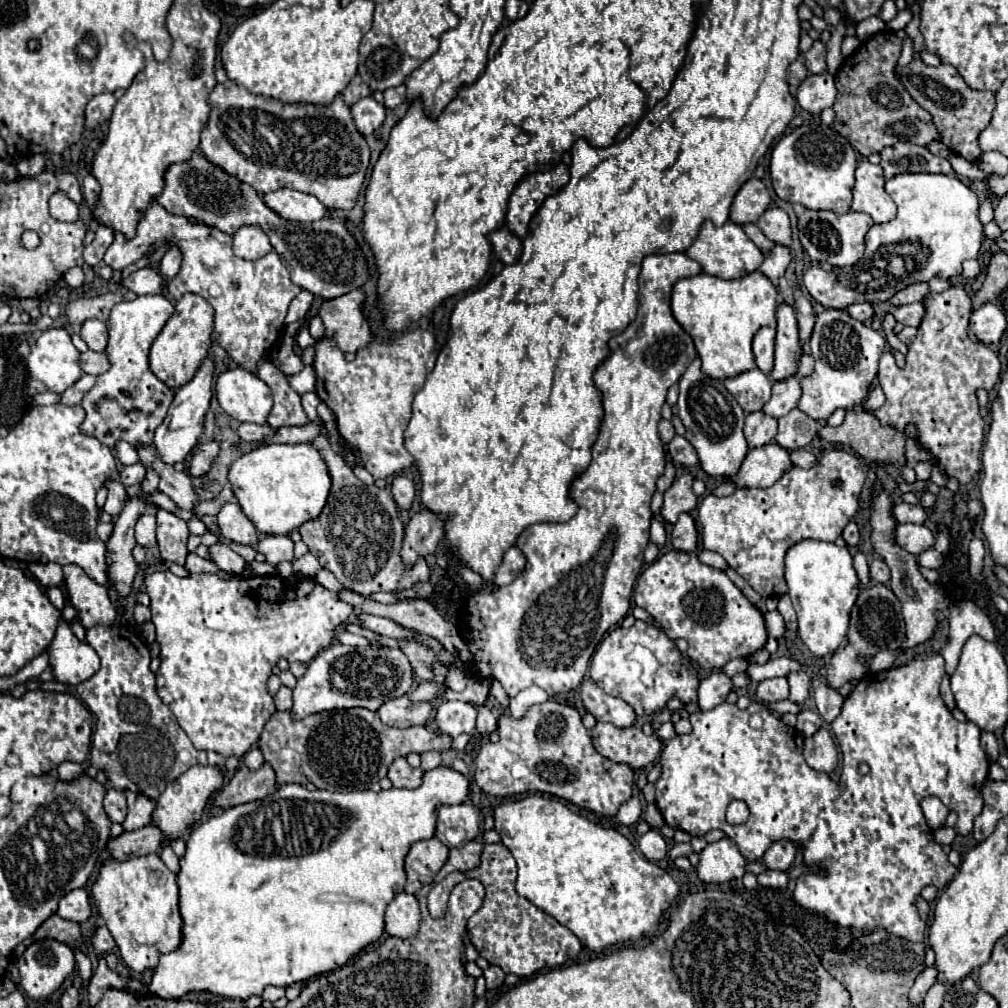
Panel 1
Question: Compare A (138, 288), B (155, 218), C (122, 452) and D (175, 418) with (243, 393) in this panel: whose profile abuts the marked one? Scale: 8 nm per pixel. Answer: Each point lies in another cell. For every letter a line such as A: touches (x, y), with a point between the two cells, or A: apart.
A: apart
B: touches (246, 369)
C: apart
D: touches (214, 382)

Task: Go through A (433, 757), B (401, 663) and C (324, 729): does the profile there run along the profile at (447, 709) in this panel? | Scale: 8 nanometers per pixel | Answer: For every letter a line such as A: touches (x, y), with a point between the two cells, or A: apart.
A: apart
B: apart
C: touches (445, 733)

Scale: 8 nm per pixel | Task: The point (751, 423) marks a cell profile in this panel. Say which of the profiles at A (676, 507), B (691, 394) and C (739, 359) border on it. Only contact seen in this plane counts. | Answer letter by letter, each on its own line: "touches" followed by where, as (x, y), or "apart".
A: apart
B: touches (744, 433)
C: apart

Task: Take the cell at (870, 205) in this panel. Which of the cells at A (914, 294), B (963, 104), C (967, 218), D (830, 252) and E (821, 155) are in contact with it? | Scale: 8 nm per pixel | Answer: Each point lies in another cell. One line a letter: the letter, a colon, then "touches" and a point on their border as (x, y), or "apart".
A: apart
B: apart
C: touches (894, 204)
D: touches (865, 213)
E: touches (853, 184)

